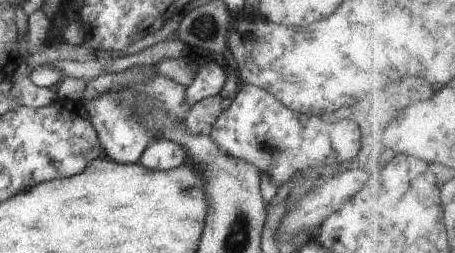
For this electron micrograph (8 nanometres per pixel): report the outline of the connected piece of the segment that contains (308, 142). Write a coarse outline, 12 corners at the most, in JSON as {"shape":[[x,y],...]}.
{"shape":[[248,83],[212,125],[222,152],[280,186],[351,161],[355,120],[326,123]]}

